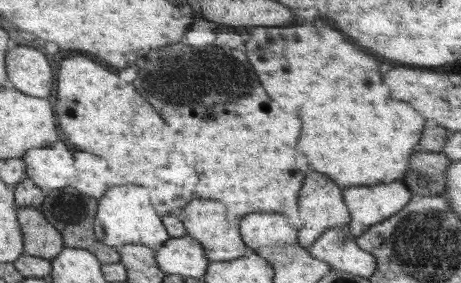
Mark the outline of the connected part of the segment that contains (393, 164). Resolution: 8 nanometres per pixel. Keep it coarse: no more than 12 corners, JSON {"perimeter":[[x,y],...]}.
{"perimeter":[[319,19],[243,50],[301,153],[344,188],[401,179],[425,117]]}

